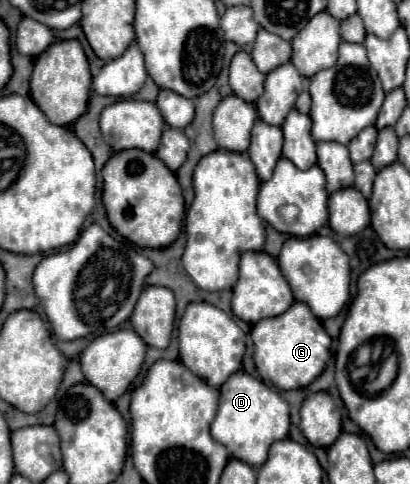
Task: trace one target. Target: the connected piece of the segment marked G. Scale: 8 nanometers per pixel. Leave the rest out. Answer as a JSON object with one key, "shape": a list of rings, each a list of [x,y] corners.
{"shape":[[[295,302],[287,312],[259,320],[251,328],[251,338],[255,342],[255,366],[259,376],[269,380],[279,390],[293,390],[309,386],[325,368],[329,360],[331,338],[325,332],[321,320],[313,316],[309,306],[303,302]]]}

